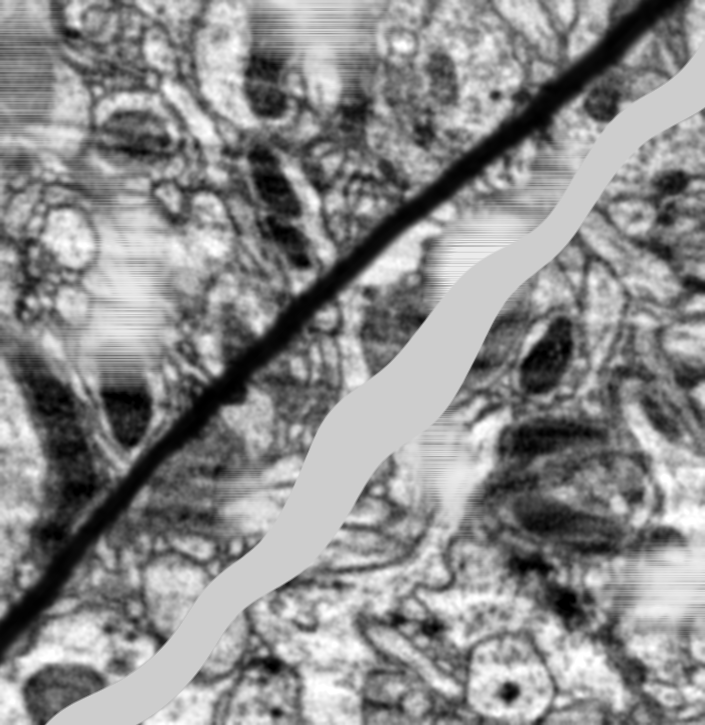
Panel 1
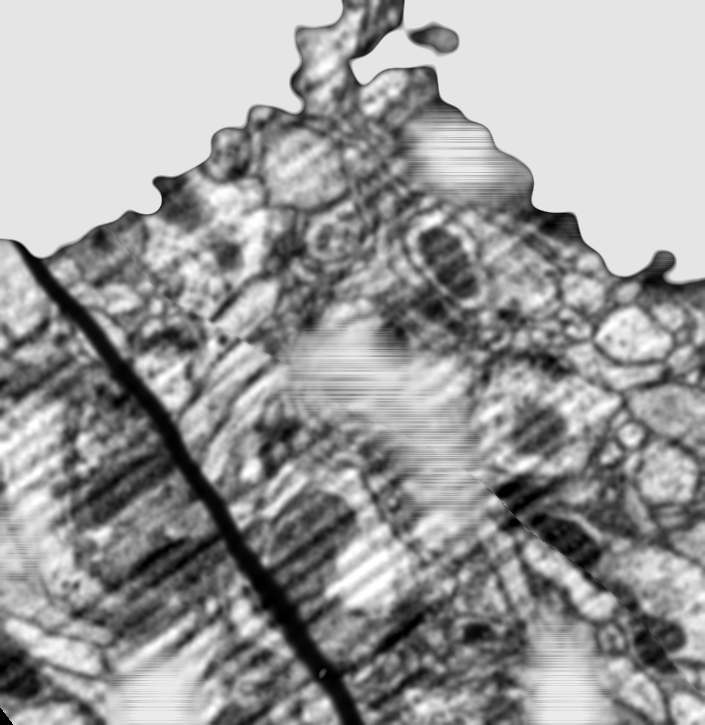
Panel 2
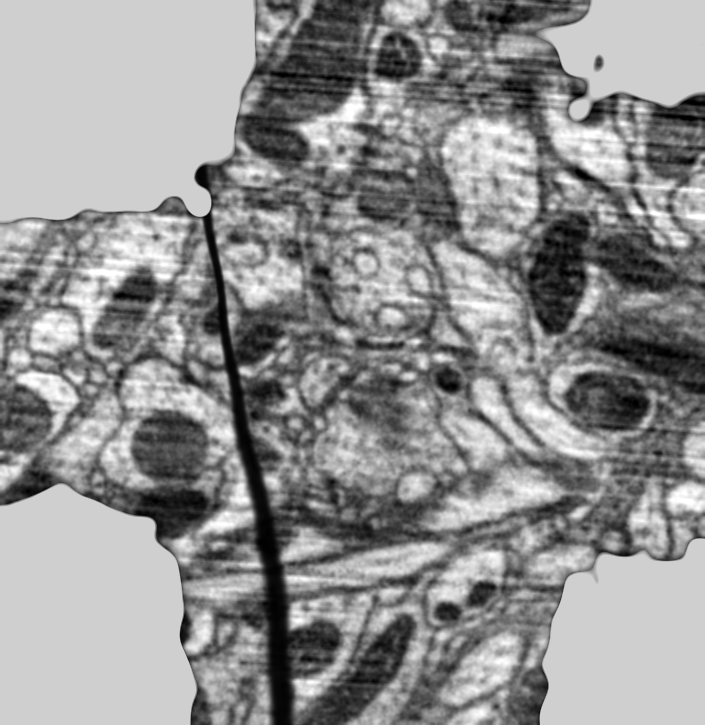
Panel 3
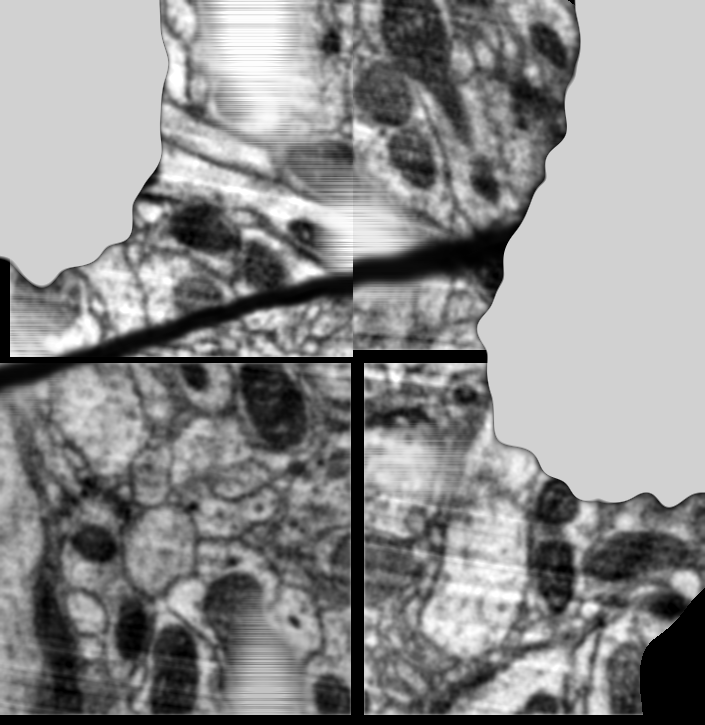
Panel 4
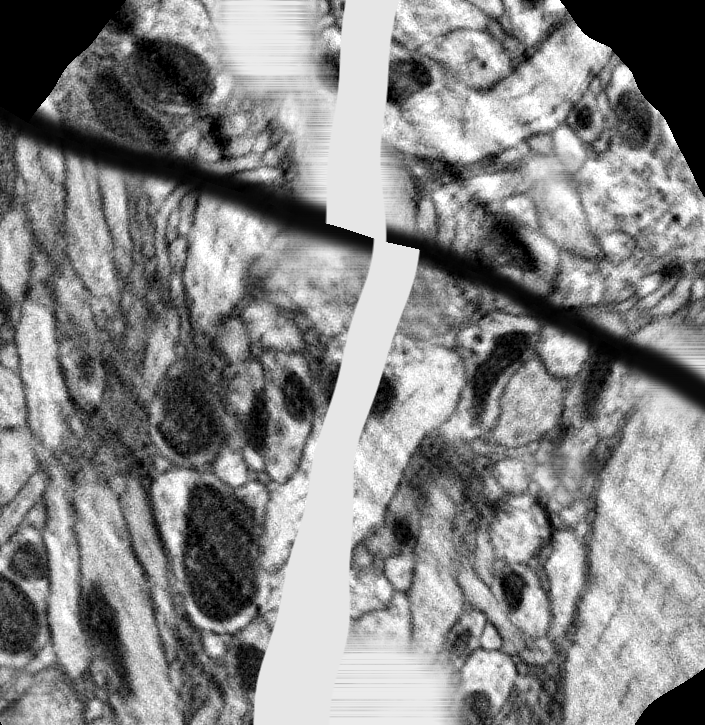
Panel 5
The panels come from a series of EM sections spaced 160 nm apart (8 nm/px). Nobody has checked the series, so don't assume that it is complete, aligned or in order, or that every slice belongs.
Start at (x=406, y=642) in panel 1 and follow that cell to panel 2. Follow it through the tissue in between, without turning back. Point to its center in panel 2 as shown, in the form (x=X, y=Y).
(x=116, y=297)

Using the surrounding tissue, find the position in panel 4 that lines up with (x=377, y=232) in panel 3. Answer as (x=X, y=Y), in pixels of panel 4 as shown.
(x=372, y=525)

